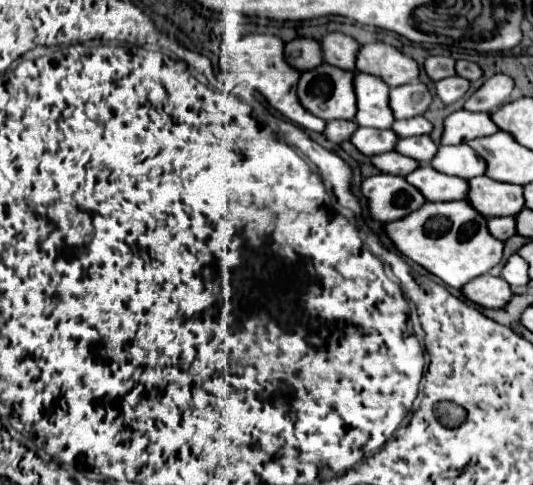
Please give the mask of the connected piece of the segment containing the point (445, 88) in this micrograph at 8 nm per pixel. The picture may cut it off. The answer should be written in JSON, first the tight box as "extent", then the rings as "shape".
{"extent":[435,77,469,105],"shape":[[[447,77],[447,79],[441,79],[435,83],[435,91],[437,91],[437,97],[445,103],[445,105],[451,105],[455,101],[459,101],[469,89],[469,81],[465,81],[463,77]]]}

